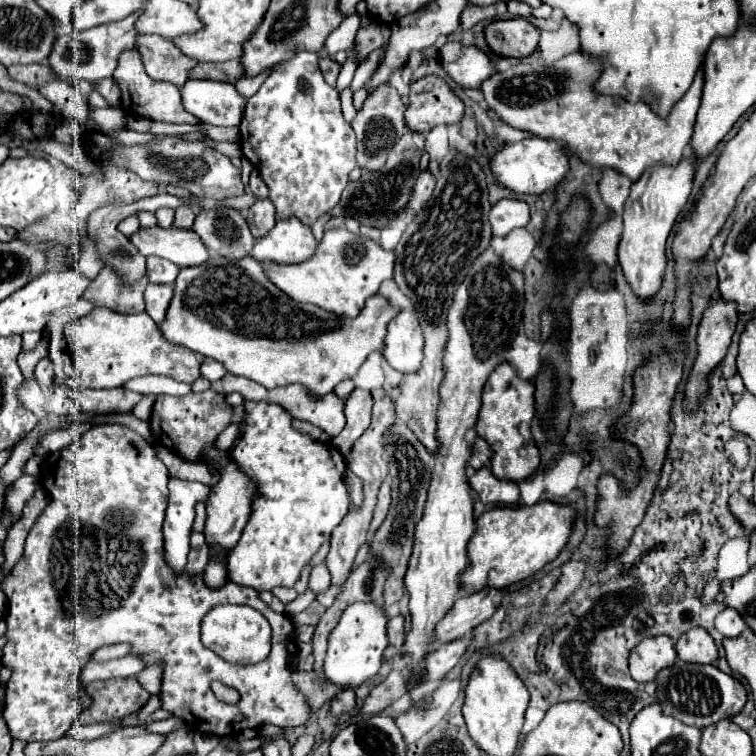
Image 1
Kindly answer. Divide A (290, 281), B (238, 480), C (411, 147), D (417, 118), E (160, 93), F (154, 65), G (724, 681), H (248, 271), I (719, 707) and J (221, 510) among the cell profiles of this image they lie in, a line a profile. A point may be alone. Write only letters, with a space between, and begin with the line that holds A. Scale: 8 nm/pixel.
A
B J
C
D
E
F
G I
H

